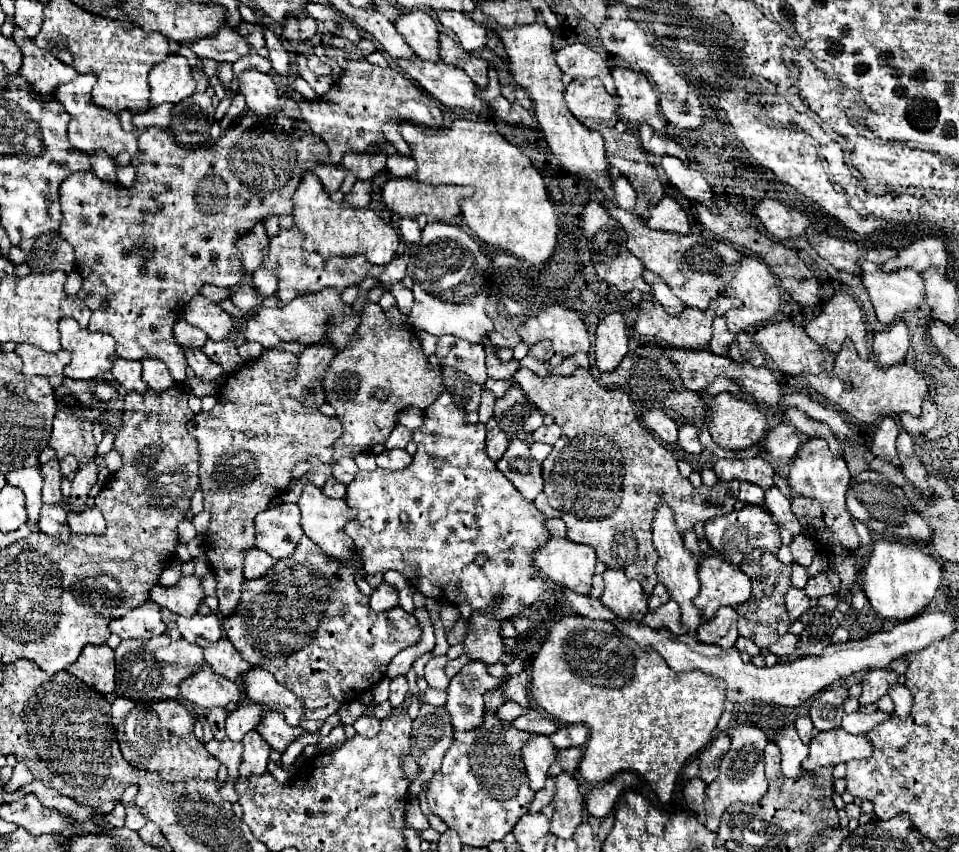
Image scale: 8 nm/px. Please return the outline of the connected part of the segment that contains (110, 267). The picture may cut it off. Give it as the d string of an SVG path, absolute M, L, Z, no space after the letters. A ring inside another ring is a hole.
M236 120L210 148L188 150L176 144L169 129L152 127L138 138L138 146L144 154L142 164L136 168L134 186L124 188L120 184L100 182L92 172L72 174L60 186L64 214L60 236L74 246L76 268L84 278L78 296L92 310L88 330L110 334L118 344L116 354L120 358L158 358L166 362L172 378L182 384L188 364L173 332L182 306L186 306L204 284L228 288L242 284L246 274L236 242L264 218L292 214L292 194L308 172L308 166L322 166L320 158L314 160L314 154L310 154L310 158L298 154L302 160L292 164L292 138L290 132L260 130L260 126L252 126L252 122Z

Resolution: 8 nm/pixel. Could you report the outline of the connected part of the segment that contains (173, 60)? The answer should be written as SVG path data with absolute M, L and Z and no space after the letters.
M170 54L164 62L154 66L148 74L150 80L150 106L156 108L164 102L178 104L180 100L194 94L196 82L192 78L188 60L178 54Z

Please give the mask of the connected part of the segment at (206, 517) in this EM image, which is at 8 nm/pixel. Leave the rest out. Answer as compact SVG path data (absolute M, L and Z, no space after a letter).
M204 510L198 516L194 516L192 523L198 535L204 535L208 531L208 523L210 522L210 512Z

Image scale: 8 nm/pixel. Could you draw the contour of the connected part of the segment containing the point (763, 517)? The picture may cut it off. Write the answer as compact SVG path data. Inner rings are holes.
M746 504L742 510L734 510L730 514L724 516L716 516L706 524L706 540L710 542L710 546L720 552L726 560L730 560L732 564L740 564L742 558L752 552L754 548L764 548L772 554L776 554L780 550L780 536L778 536L778 526L772 522L770 514L760 508L760 506L752 506Z

